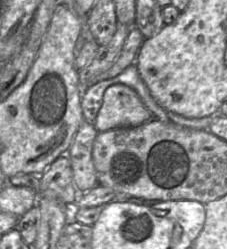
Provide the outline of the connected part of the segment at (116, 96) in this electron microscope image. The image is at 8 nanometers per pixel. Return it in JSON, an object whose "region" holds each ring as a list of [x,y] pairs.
{"region":[[[115,84],[105,90],[102,105],[93,125],[98,132],[104,132],[136,127],[152,119],[152,114],[136,91],[126,85]]]}

